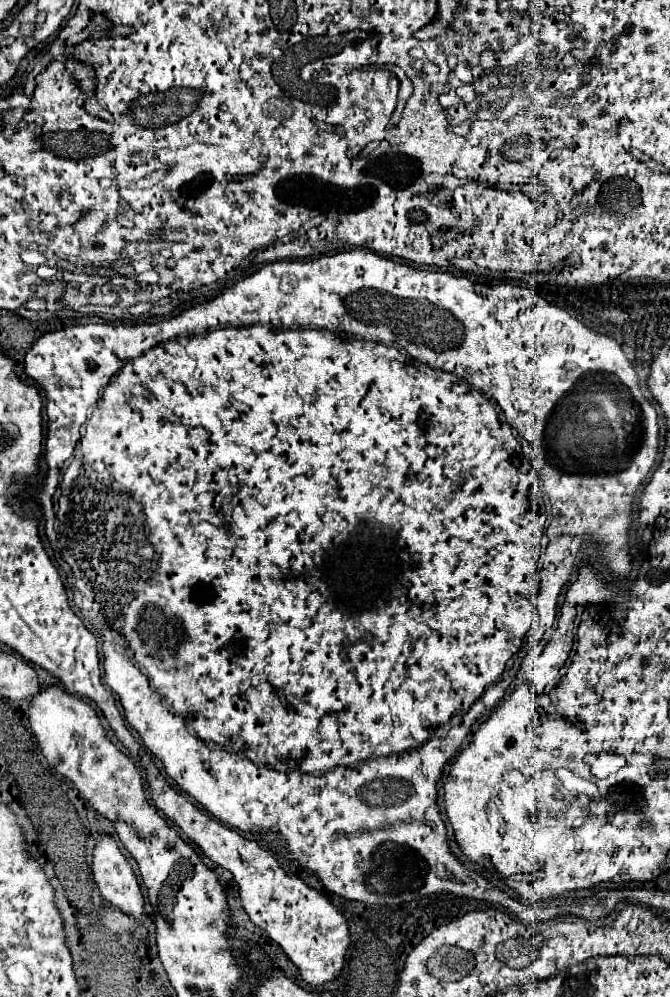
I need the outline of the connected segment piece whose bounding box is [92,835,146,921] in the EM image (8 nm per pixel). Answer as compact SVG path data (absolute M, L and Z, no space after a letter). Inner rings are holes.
M104 835L98 841L94 849L92 873L104 901L108 901L112 907L118 907L126 915L136 917L138 921L146 917L140 885L130 863L120 853L114 837Z

